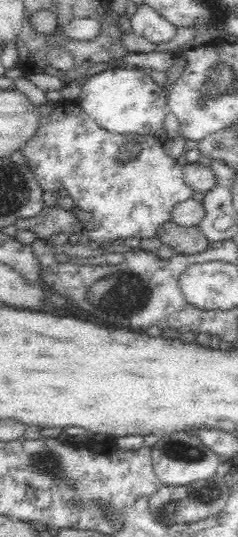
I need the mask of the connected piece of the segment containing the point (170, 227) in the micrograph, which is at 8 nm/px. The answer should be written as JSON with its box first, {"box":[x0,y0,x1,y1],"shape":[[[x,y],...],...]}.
{"box":[156,222,210,254],"shape":[[[166,222],[158,228],[156,238],[162,240],[162,244],[170,246],[176,254],[200,254],[210,248],[210,242],[206,236],[202,236],[200,226],[180,228],[174,222]]]}

